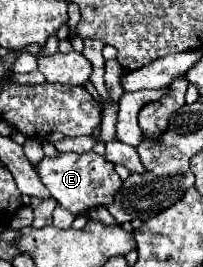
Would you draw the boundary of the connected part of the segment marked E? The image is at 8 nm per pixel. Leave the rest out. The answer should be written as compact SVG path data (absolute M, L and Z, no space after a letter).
M94 151L82 153L82 155L60 153L58 157L44 157L34 167L36 167L36 173L40 175L40 181L52 193L52 197L58 201L58 205L74 215L100 207L100 205L106 207L122 185L122 179L114 171L114 163L106 161L106 157L96 155Z

